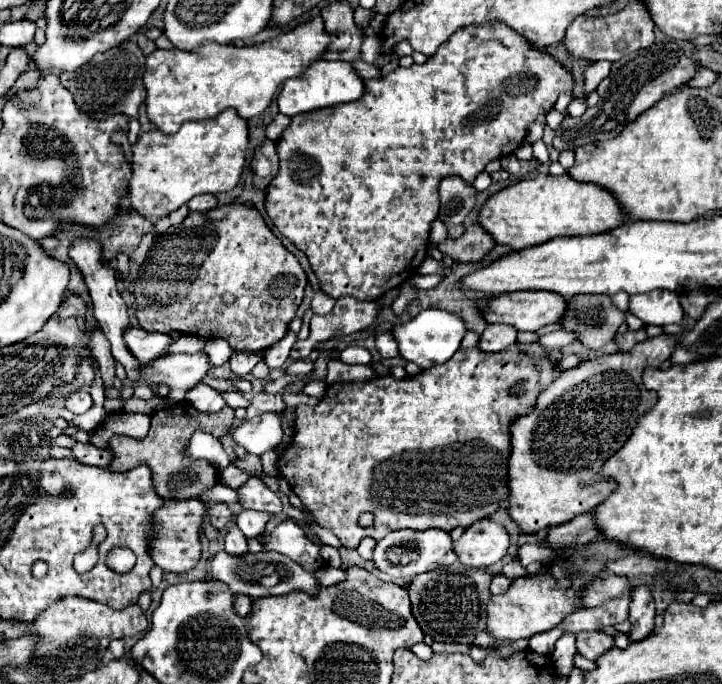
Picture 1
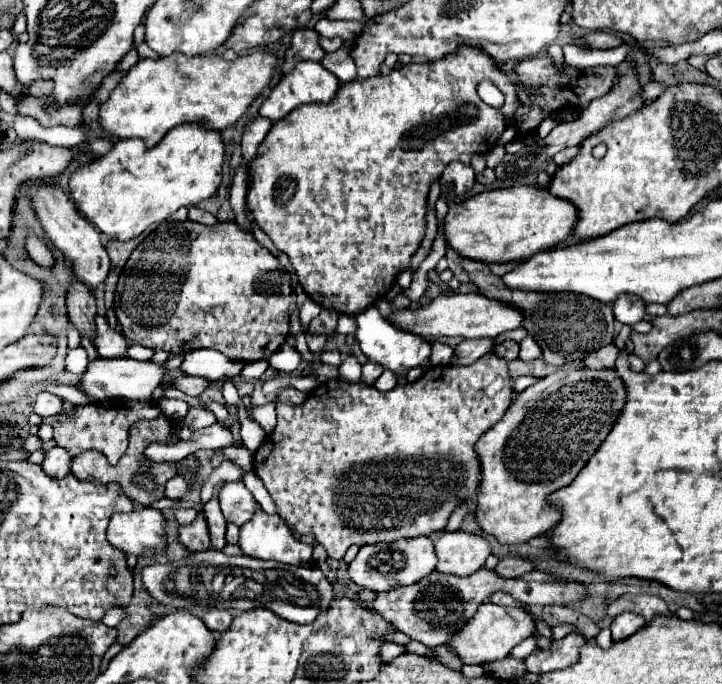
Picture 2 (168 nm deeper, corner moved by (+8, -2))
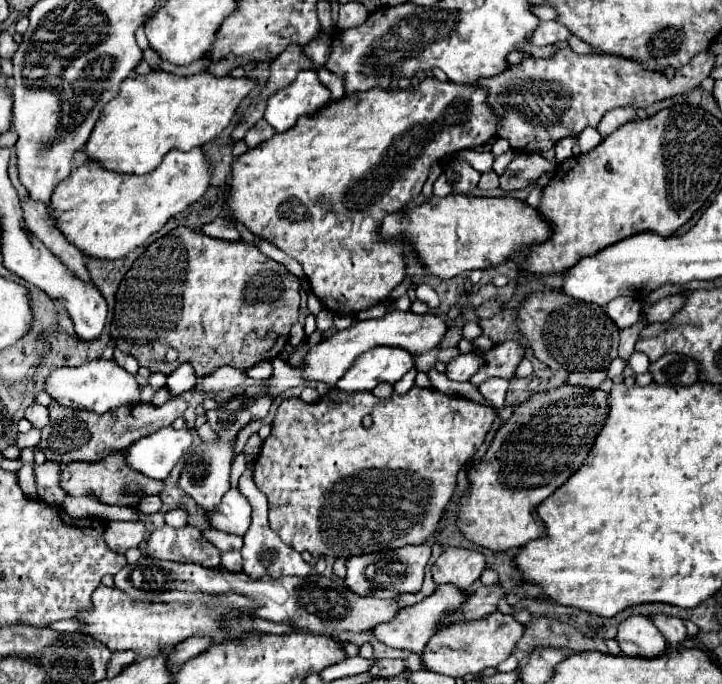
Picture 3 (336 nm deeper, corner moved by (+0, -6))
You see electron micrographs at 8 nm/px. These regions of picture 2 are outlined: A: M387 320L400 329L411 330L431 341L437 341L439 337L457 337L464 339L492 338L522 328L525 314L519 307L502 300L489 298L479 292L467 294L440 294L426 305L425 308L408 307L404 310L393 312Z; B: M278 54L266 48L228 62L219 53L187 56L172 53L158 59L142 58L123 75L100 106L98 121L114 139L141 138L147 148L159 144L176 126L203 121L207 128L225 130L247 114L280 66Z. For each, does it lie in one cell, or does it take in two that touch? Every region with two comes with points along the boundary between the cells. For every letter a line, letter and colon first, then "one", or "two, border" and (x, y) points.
A: one
B: one

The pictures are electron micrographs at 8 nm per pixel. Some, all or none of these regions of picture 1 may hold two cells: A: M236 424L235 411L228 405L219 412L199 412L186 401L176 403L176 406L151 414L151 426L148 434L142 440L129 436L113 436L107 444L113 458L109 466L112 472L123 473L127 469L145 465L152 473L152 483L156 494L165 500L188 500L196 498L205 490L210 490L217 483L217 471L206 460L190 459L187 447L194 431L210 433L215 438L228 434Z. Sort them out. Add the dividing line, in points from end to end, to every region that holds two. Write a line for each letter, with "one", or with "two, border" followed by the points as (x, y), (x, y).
A: one

